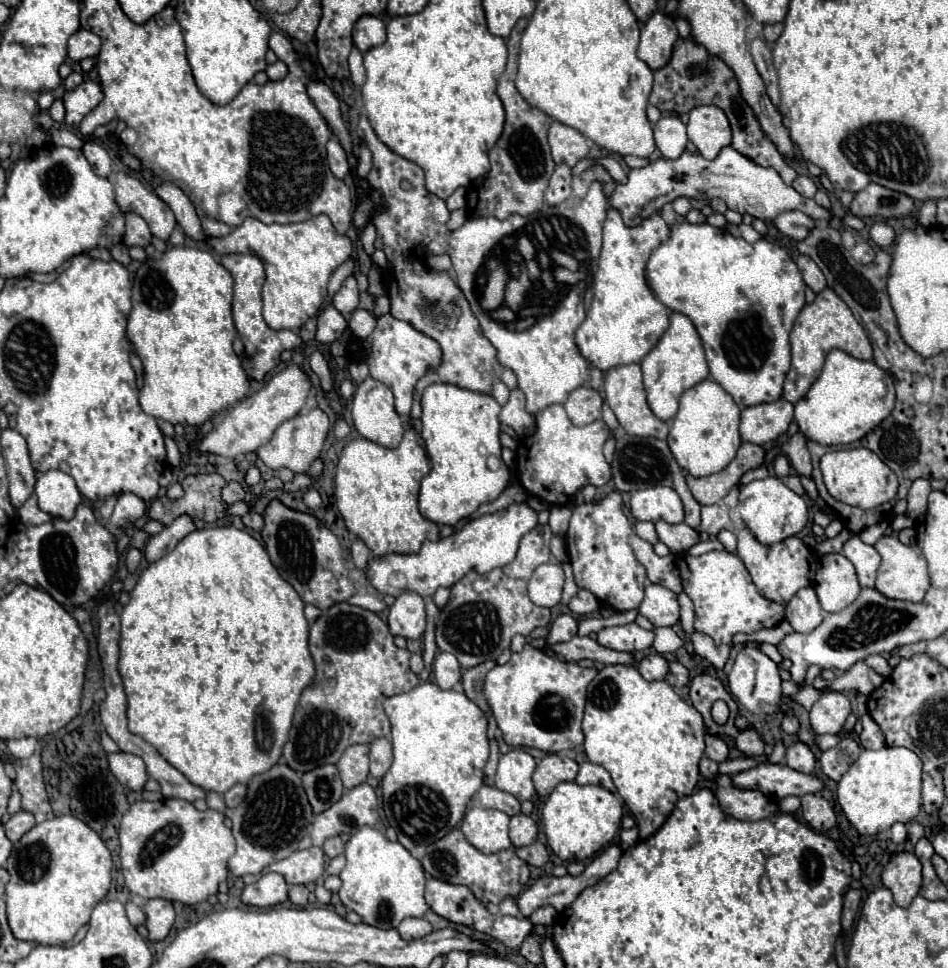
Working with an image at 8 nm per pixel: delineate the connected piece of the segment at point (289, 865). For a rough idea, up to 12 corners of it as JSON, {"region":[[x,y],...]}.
{"region":[[309,847],[271,863],[257,875],[279,873],[289,885],[317,881],[325,873],[323,849]]}

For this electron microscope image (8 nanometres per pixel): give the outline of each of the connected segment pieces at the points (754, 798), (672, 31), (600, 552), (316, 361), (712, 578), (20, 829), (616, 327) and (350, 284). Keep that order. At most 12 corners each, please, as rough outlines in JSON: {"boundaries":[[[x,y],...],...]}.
{"boundaries":[[[719,775],[715,795],[721,811],[741,821],[777,811],[771,797],[733,787]],[[669,15],[641,25],[637,57],[651,71],[669,63],[679,35]],[[615,491],[577,505],[565,537],[575,583],[617,611],[647,583]],[[321,352],[310,356],[310,367],[322,389],[333,389],[331,372]],[[729,551],[679,557],[695,631],[715,645],[775,627],[759,595]],[[19,811],[5,823],[5,831],[17,843],[33,825],[33,813]],[[611,209],[593,303],[575,343],[599,371],[641,363],[669,325],[645,263],[661,213]],[[347,277],[333,307],[349,315],[359,305],[357,281]]]}

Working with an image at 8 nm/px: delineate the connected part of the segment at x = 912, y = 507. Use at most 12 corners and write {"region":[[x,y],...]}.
{"region":[[917,479],[907,495],[906,515],[921,517],[931,485]]}

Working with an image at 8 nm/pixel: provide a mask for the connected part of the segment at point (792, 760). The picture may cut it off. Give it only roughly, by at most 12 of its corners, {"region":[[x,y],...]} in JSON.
{"region":[[803,743],[787,749],[787,765],[801,773],[813,773],[815,755]]}

